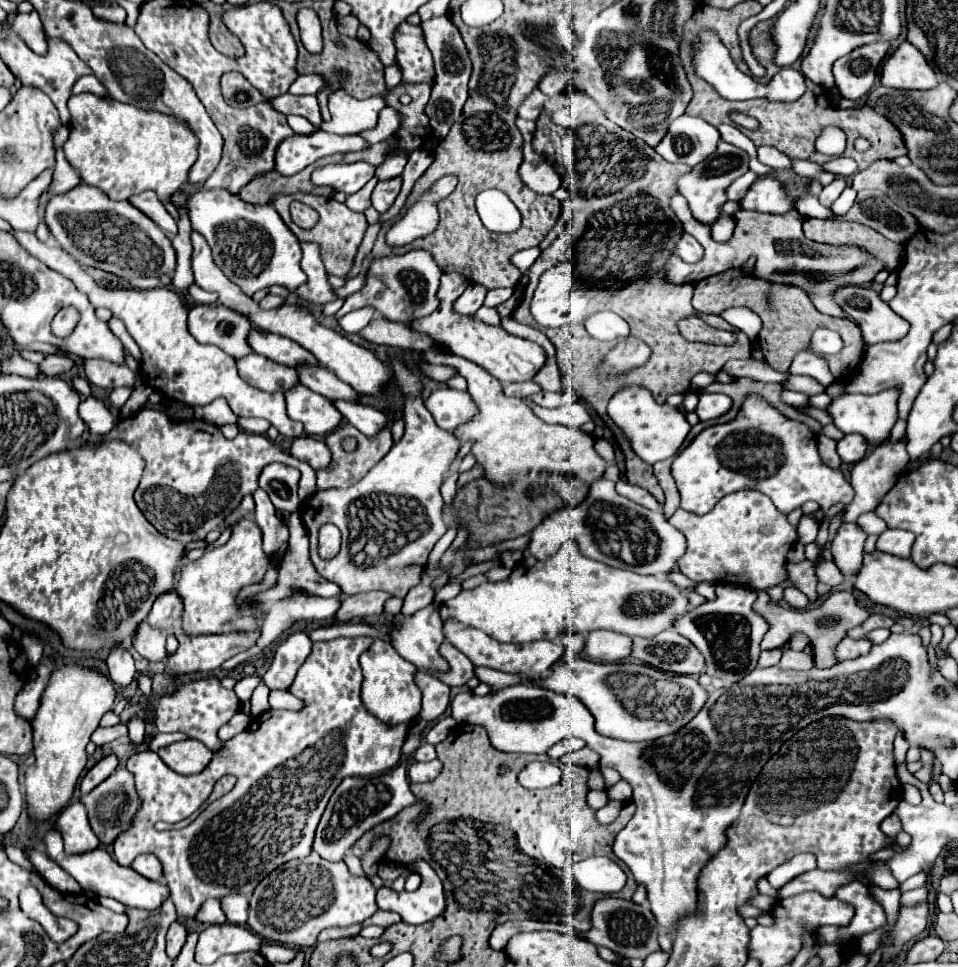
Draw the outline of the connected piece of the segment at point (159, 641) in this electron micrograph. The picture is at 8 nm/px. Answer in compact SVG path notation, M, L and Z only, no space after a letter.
M143 620L143 624L139 624L139 632L135 632L135 640L133 640L133 648L147 660L163 660L165 658L165 640L167 634L161 628L151 628L147 624L147 620Z

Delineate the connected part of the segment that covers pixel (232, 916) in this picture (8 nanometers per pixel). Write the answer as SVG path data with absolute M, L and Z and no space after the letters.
M231 894L231 896L223 896L219 902L223 904L223 912L227 916L227 922L245 926L247 914L249 914L249 900L247 900L247 896Z

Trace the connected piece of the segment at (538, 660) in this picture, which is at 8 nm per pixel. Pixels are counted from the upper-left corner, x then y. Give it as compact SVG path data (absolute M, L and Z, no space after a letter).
M447 620L447 624L443 624L443 632L445 632L445 638L457 650L461 650L475 666L489 666L489 668L509 672L509 674L525 674L525 676L547 674L549 668L563 656L563 646L557 642L537 640L531 644L503 644L503 642L493 640L485 632L479 632L475 628L465 628L463 624L455 624L455 620Z

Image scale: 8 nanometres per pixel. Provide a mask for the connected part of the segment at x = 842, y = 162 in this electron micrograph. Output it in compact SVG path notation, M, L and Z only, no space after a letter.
M835 158L833 161L829 161L823 164L822 167L828 172L846 178L852 178L852 175L858 169L857 163L854 160L847 161L845 158Z

